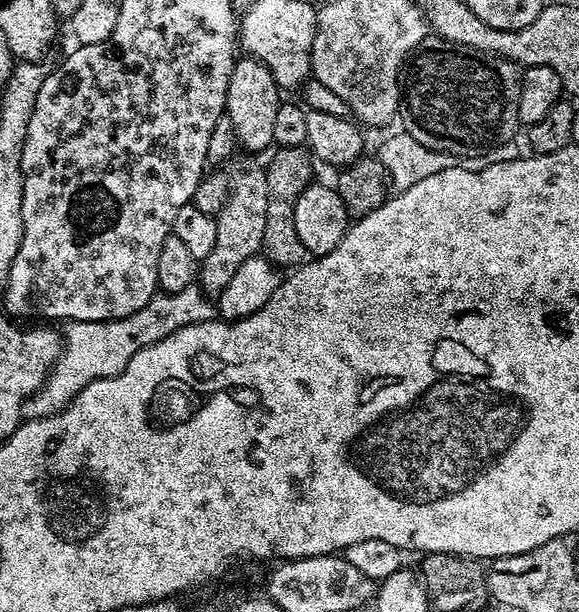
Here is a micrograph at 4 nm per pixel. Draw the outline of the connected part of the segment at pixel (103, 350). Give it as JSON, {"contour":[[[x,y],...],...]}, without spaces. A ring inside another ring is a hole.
{"contour":[[[193,283],[179,292],[159,291],[143,308],[119,320],[76,320],[67,323],[62,355],[58,357],[54,371],[46,377],[45,385],[22,405],[23,417],[41,420],[44,416],[54,416],[67,408],[78,392],[93,380],[119,376],[141,348],[155,344],[163,336],[184,326],[200,324],[204,320],[215,319],[215,316],[216,308],[211,297]]]}

